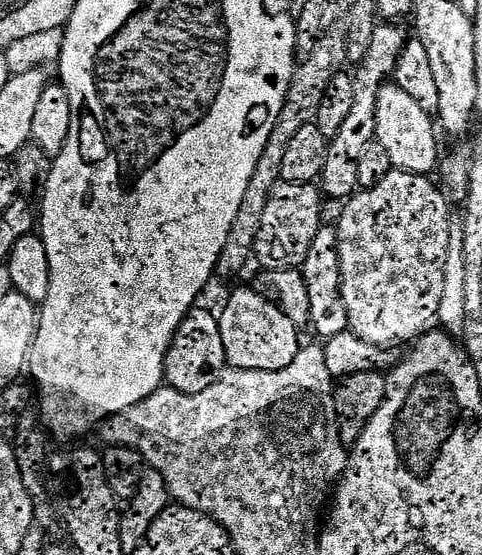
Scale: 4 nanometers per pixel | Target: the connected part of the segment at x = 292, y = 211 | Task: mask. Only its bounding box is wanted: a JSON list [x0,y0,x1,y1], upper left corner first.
[253,182,324,271]

